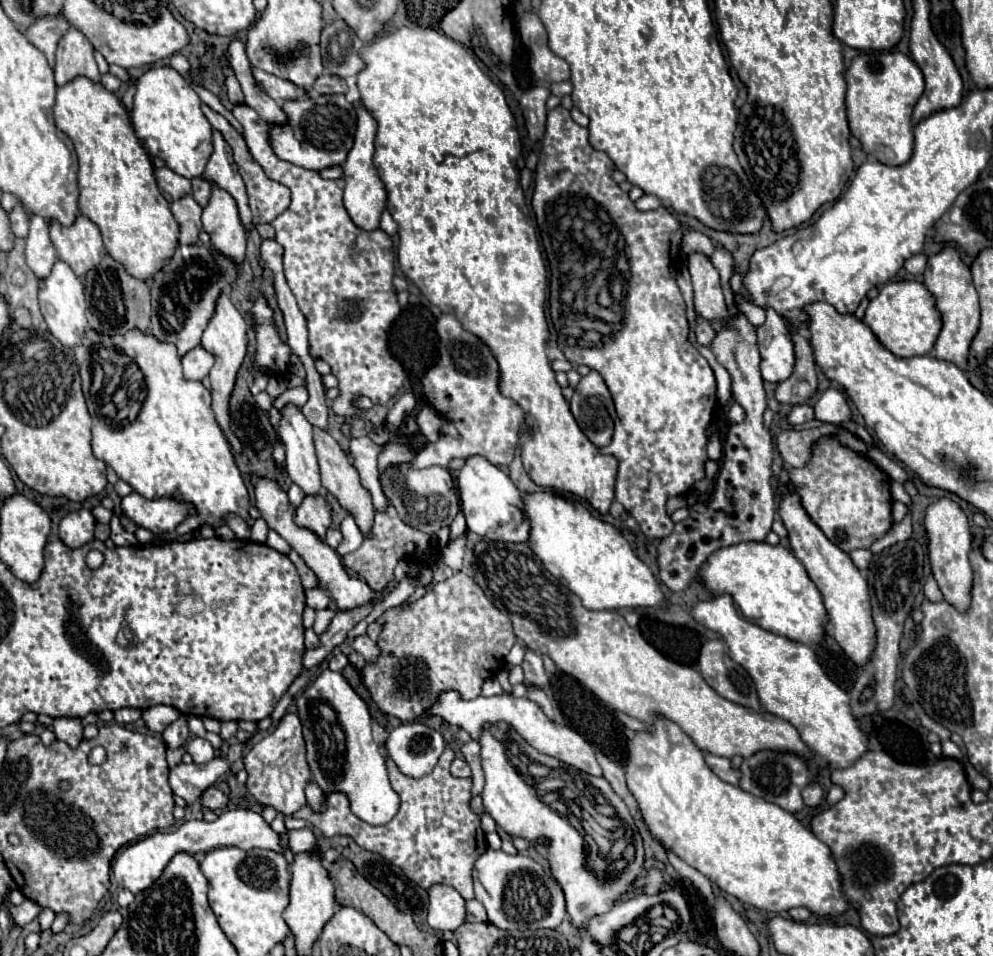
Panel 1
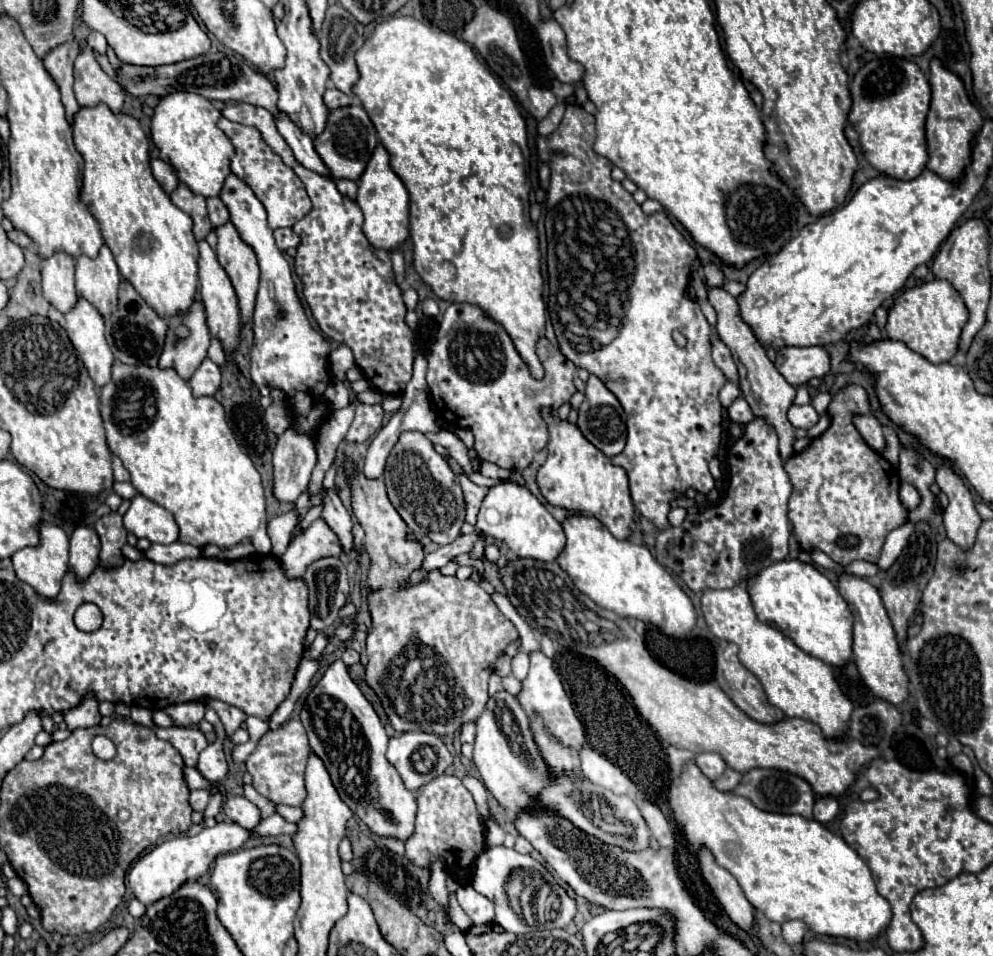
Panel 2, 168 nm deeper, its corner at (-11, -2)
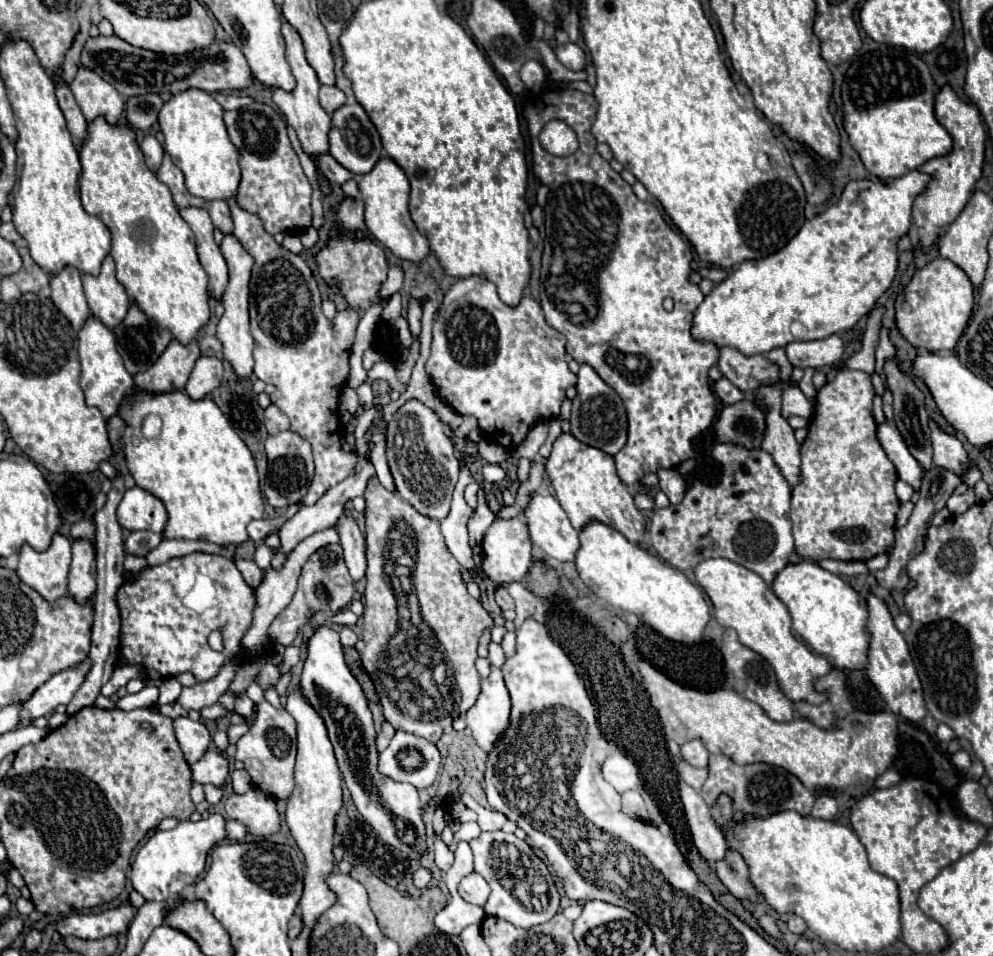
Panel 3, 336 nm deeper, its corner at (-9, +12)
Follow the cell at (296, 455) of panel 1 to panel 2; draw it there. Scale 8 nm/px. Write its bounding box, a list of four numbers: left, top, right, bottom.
[320,487,352,551]

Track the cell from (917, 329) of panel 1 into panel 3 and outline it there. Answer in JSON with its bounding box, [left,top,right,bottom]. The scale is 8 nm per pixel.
[896,259,974,351]

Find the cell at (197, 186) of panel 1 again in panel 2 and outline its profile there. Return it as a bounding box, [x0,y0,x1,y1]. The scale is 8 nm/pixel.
[206,197,228,227]

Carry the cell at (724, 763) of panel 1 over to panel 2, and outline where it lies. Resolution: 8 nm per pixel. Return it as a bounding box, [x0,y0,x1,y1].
[696,753,726,779]

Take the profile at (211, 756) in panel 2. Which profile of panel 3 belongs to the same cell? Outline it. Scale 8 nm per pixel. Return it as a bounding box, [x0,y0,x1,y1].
[192,751,228,787]

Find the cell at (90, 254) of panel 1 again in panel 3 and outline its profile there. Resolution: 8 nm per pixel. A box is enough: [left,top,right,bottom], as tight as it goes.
[82,255,130,329]

